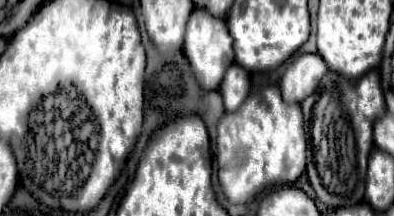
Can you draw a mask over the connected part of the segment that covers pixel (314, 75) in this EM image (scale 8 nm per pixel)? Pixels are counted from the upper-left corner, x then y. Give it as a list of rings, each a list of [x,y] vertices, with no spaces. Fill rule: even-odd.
[[[298,55],[286,69],[280,79],[282,99],[286,103],[302,103],[308,95],[312,95],[324,77],[328,67],[320,55]]]

